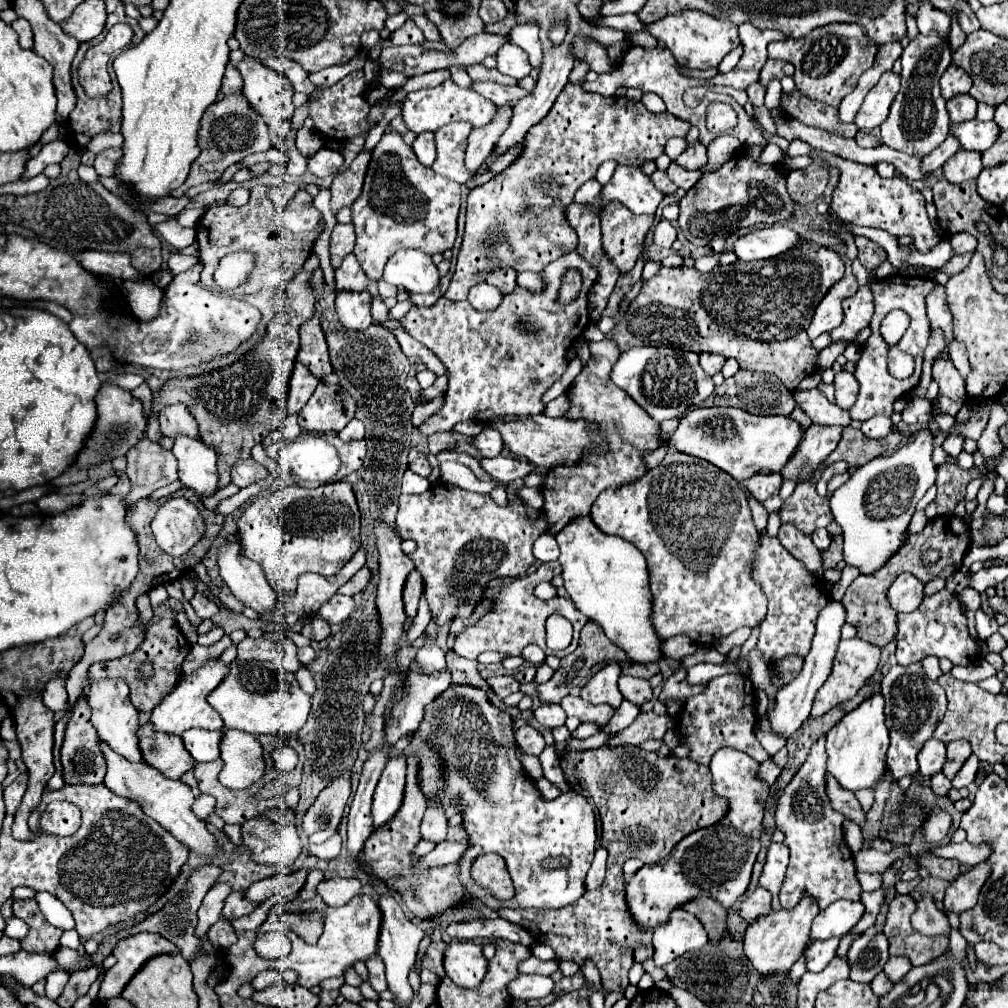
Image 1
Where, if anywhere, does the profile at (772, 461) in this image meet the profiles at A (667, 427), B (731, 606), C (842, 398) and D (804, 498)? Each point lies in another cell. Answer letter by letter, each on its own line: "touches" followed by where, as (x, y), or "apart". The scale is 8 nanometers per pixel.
A: touches (673, 433)
B: touches (707, 461)
C: apart
D: apart

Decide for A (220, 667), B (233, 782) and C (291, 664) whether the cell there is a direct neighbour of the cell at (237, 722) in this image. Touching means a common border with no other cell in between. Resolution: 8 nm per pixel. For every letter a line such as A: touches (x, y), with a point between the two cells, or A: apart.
A: touches (213, 691)
B: touches (242, 731)
C: touches (287, 671)

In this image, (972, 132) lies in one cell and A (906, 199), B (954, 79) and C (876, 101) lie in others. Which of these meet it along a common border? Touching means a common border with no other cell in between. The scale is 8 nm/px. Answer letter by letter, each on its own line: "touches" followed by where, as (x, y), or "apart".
A: apart
B: apart
C: apart

